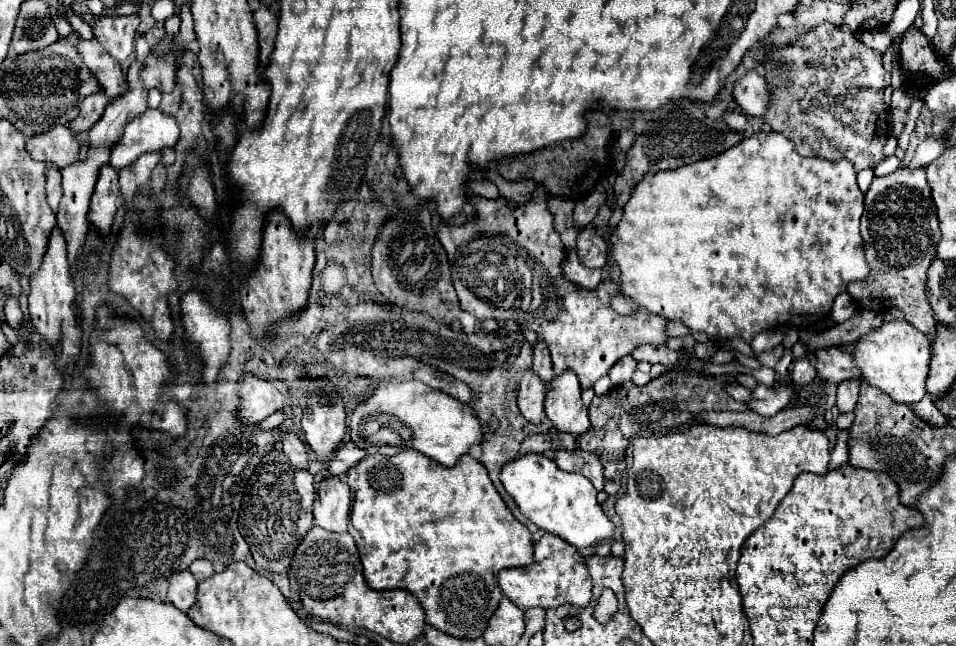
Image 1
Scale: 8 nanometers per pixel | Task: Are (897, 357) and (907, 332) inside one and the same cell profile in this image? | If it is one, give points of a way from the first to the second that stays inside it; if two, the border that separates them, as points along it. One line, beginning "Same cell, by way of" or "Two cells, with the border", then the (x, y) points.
Same cell, by way of (905, 345)

